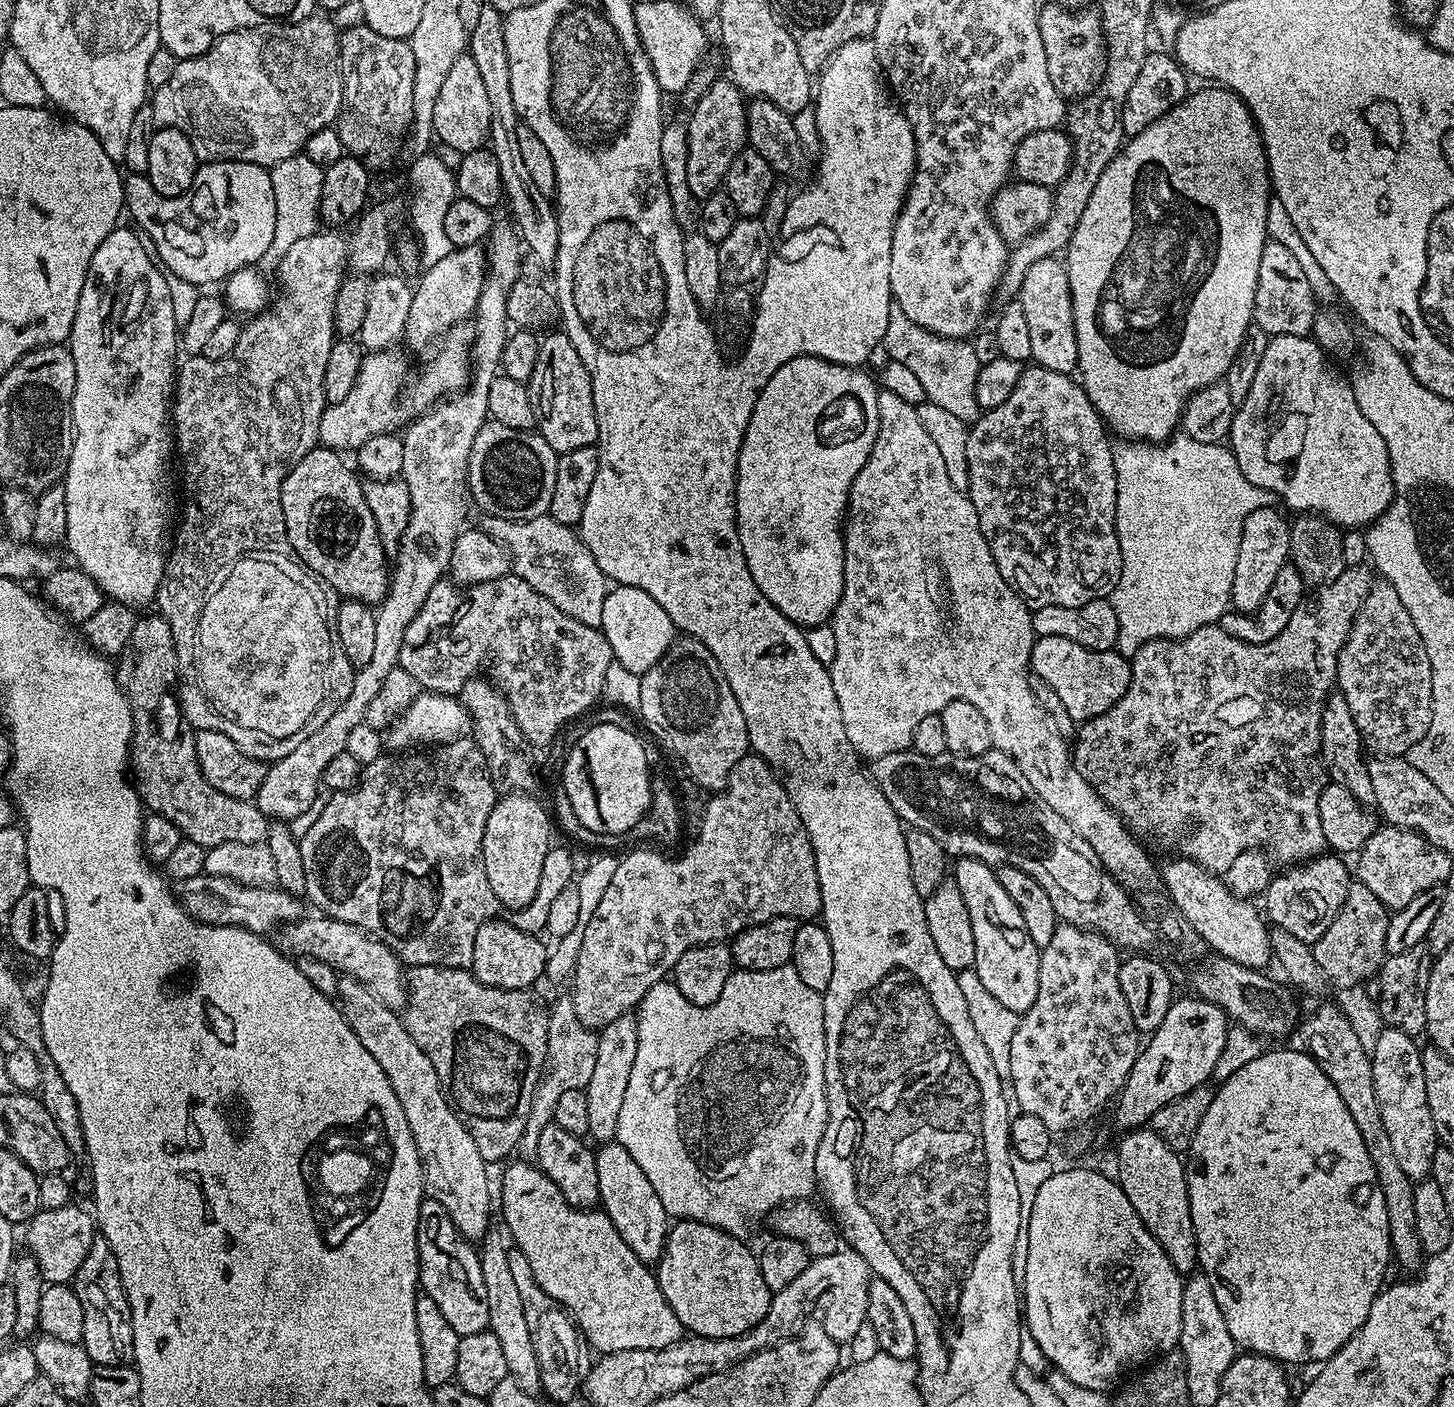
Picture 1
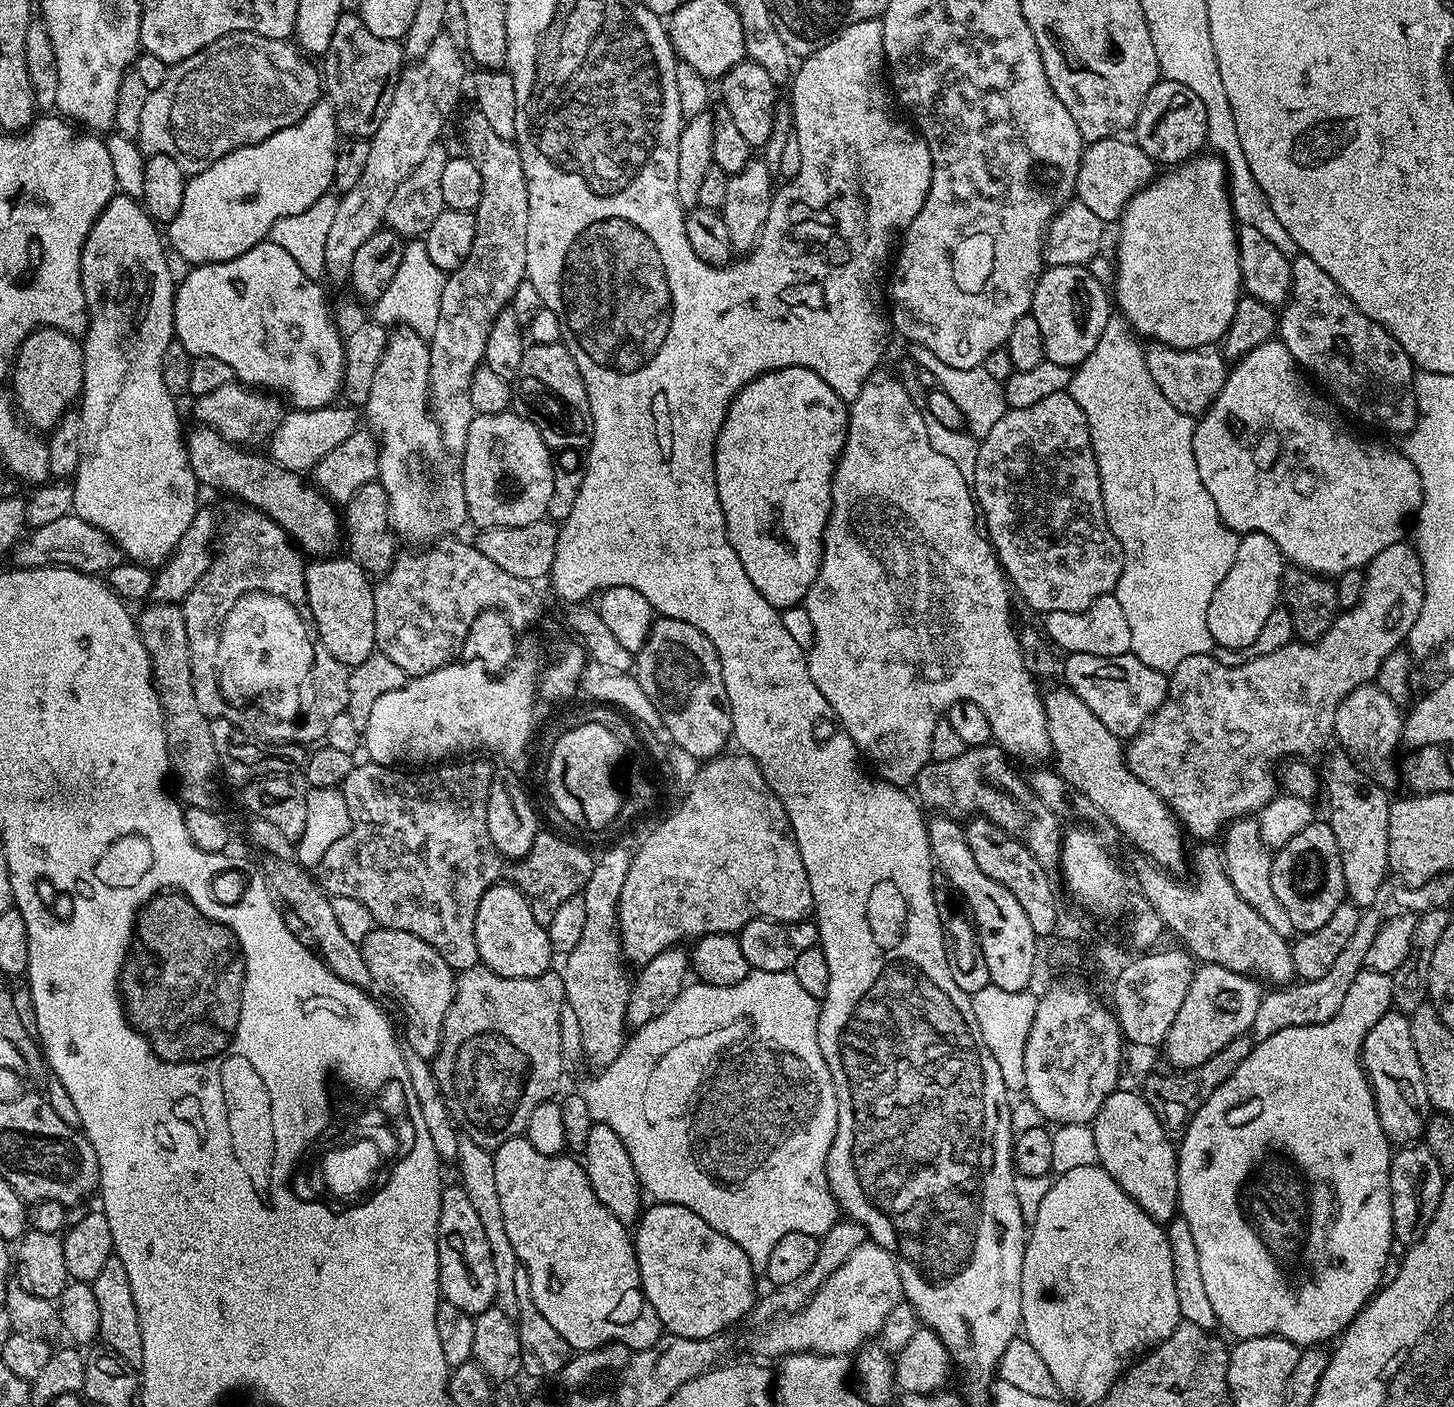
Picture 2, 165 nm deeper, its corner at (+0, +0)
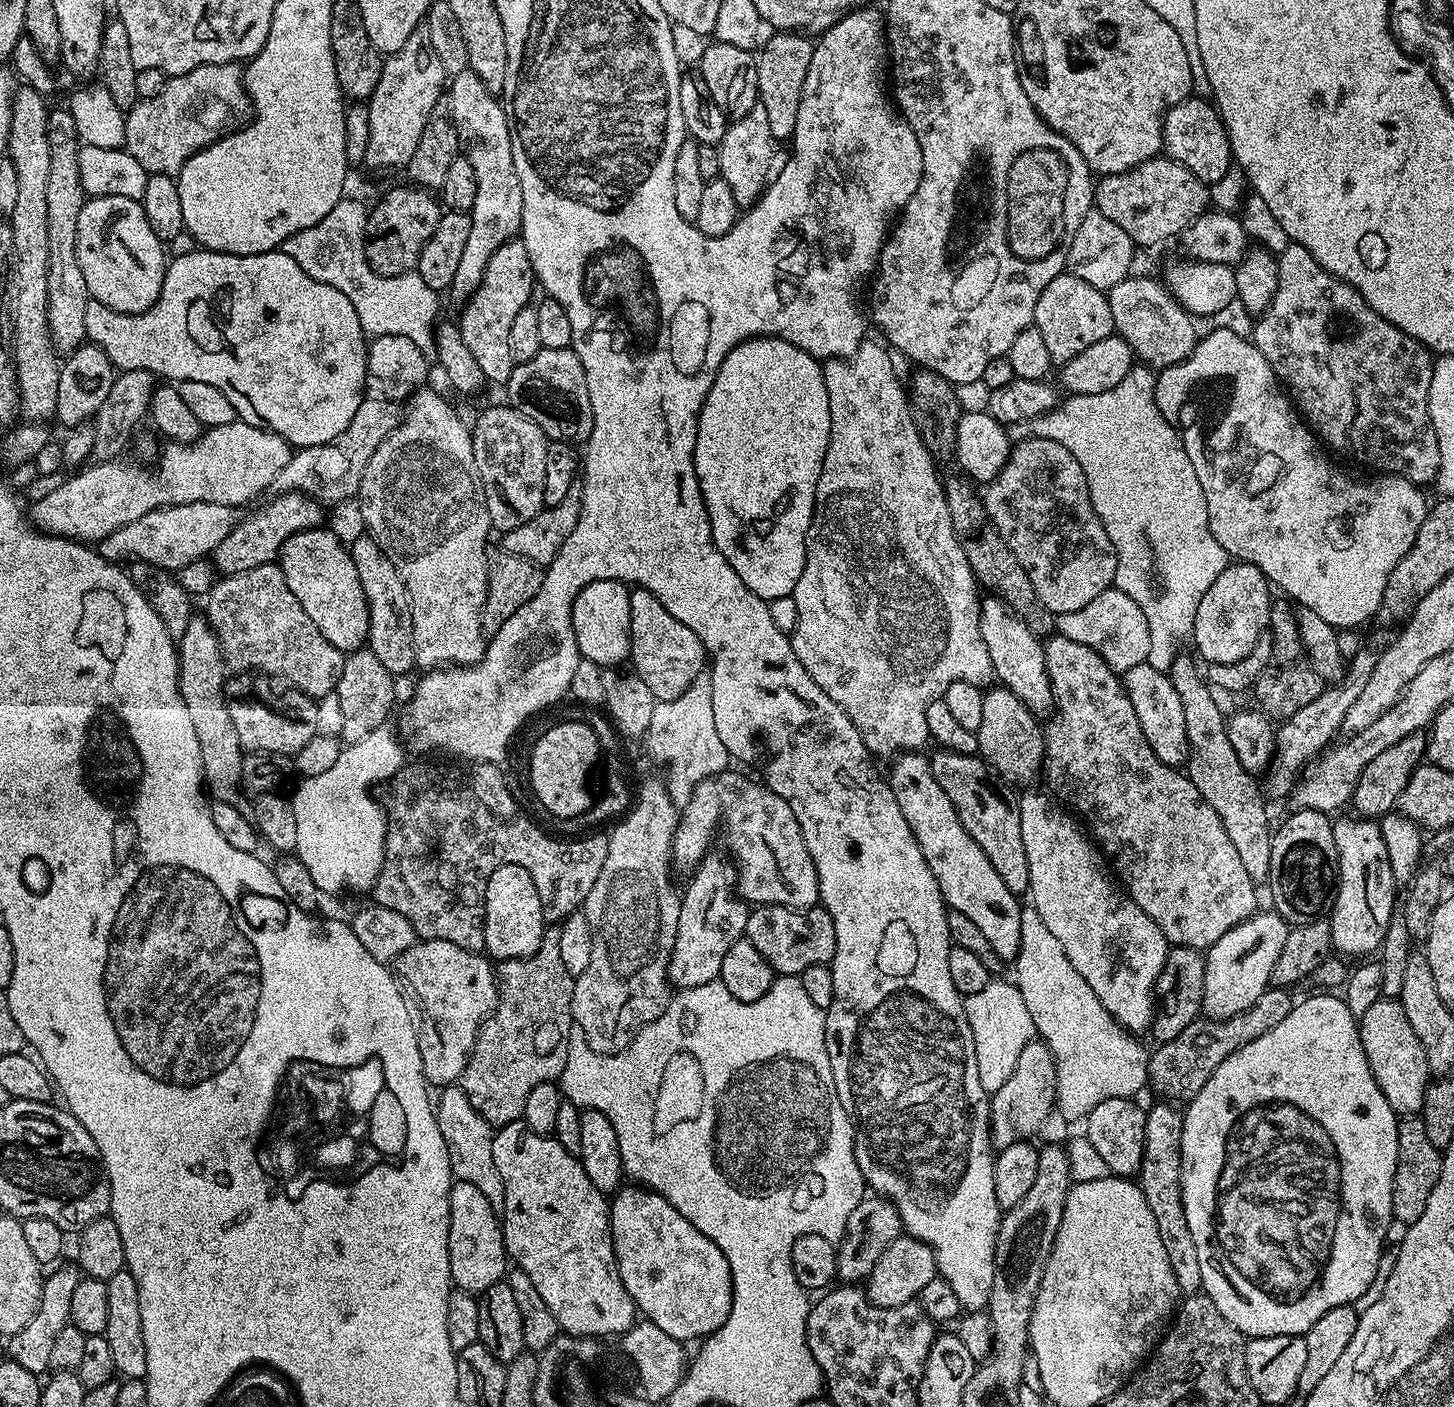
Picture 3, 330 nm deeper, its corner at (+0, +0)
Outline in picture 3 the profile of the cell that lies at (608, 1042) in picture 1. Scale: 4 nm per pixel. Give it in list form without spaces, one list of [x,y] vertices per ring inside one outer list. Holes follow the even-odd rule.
[[[709,851],[696,865],[692,881],[680,897],[678,934],[674,934],[674,950],[668,963],[668,983],[673,989],[706,986],[706,982],[717,979],[726,950],[744,936],[750,908],[737,893],[735,863],[721,852]]]

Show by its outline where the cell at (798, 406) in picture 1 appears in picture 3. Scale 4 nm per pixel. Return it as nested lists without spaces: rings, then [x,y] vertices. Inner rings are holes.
[[[756,336],[752,340],[734,346],[734,350],[726,354],[710,386],[710,394],[706,394],[706,402],[698,418],[698,434],[694,442],[694,470],[698,474],[698,486],[706,502],[706,514],[710,518],[714,546],[718,546],[722,558],[726,558],[726,562],[734,566],[734,574],[738,574],[738,578],[742,578],[746,587],[754,590],[754,594],[758,594],[758,598],[770,601],[774,598],[790,596],[794,586],[798,586],[798,578],[802,578],[802,566],[806,562],[806,534],[810,530],[810,522],[816,509],[816,483],[822,474],[822,462],[826,458],[829,442],[830,398],[826,394],[821,361],[806,354],[806,350],[780,340],[777,336]]]

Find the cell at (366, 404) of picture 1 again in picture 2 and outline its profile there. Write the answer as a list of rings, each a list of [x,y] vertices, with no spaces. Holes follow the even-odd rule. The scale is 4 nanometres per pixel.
[[[352,406],[336,407],[289,411],[280,421],[280,425],[276,427],[275,434],[272,435],[270,458],[278,466],[291,472],[304,474],[307,473],[307,468],[308,471],[315,469],[316,463],[322,458],[326,458],[326,454],[330,454],[330,450],[342,446],[342,442],[346,442],[346,438],[350,438],[350,434],[357,431],[357,409]]]

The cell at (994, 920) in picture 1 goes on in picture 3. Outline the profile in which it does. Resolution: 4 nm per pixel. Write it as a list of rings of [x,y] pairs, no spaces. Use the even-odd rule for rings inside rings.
[[[905,752],[891,761],[892,773],[887,773],[886,779],[898,802],[898,810],[902,810],[906,826],[910,826],[922,850],[922,858],[926,858],[926,866],[930,866],[930,874],[934,874],[934,882],[938,882],[945,904],[962,910],[962,914],[982,930],[998,959],[1015,961],[1022,938],[1021,901],[1006,890],[1002,878],[998,878],[994,866],[990,866],[990,858],[982,854],[982,846],[966,834],[966,826],[962,826],[954,802],[946,798],[946,790],[942,790],[938,778],[934,778],[931,759],[920,755],[924,754]]]

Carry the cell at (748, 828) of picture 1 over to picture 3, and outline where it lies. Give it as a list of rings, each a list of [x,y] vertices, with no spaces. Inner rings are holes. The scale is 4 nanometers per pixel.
[[[733,770],[702,781],[693,790],[689,804],[682,809],[680,822],[672,836],[672,859],[677,869],[695,869],[708,855],[708,843],[719,824],[724,827],[727,851],[736,865],[736,890],[741,900],[752,906],[777,904],[803,909],[820,904],[818,874],[810,850],[806,850],[794,810],[763,783],[755,784]]]

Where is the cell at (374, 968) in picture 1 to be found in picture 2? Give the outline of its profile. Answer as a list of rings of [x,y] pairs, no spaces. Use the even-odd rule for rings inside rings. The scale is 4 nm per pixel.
[[[377,926],[370,934],[366,934],[360,944],[360,953],[370,969],[373,985],[400,1003],[412,1027],[407,1047],[418,1054],[418,1058],[431,1061],[440,1049],[440,1034],[448,1007],[452,1004],[452,996],[456,992],[457,973],[432,946],[422,942],[422,938],[414,938],[414,934],[406,934],[406,930]]]

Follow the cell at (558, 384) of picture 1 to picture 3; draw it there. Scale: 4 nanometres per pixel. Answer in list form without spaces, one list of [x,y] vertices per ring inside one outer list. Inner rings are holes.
[[[541,348],[529,361],[517,363],[506,385],[507,403],[544,431],[549,441],[577,446],[590,438],[594,418],[590,390],[586,390],[586,370],[571,348]]]

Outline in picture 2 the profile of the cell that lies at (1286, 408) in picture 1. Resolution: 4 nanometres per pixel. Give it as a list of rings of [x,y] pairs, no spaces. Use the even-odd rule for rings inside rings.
[[[1278,338],[1267,340],[1262,346],[1254,346],[1231,365],[1222,390],[1216,401],[1204,411],[1203,416],[1195,421],[1192,430],[1194,446],[1194,462],[1198,466],[1198,478],[1202,478],[1202,486],[1210,494],[1214,506],[1218,506],[1220,521],[1237,534],[1257,532],[1266,534],[1266,538],[1274,538],[1278,550],[1289,565],[1315,572],[1325,578],[1337,578],[1346,570],[1363,569],[1372,561],[1374,554],[1386,550],[1386,546],[1401,543],[1404,523],[1411,521],[1422,502],[1422,482],[1418,478],[1418,470],[1404,455],[1403,451],[1383,448],[1380,444],[1371,444],[1368,440],[1356,440],[1356,436],[1344,425],[1345,417],[1338,411],[1337,405],[1327,395],[1315,392],[1308,385],[1309,377],[1305,375],[1296,359],[1286,350],[1286,346]]]

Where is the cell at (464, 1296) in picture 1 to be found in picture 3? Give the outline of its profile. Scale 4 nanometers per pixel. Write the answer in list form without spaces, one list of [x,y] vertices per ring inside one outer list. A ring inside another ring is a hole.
[[[456,1180],[448,1195],[450,1206],[450,1238],[448,1249],[450,1250],[450,1274],[453,1285],[461,1292],[479,1294],[490,1290],[490,1286],[501,1283],[505,1279],[510,1268],[510,1257],[504,1248],[504,1229],[501,1217],[492,1209],[490,1201],[470,1182]]]

